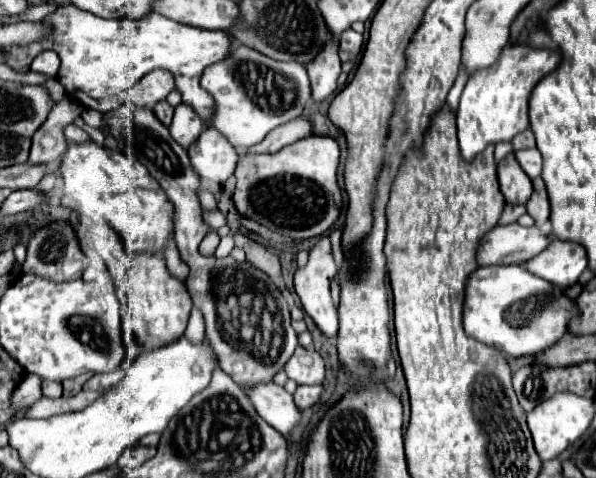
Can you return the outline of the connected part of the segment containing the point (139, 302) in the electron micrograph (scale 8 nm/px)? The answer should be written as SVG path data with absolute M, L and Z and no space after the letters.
M94 223L88 227L88 237L96 253L104 259L114 285L116 293L122 299L120 315L122 315L122 331L128 339L130 335L136 337L140 343L140 351L158 349L174 339L178 339L188 323L188 315L192 309L192 297L186 285L170 275L166 261L160 253L128 253L122 245L122 239L114 233L114 229L106 223Z

